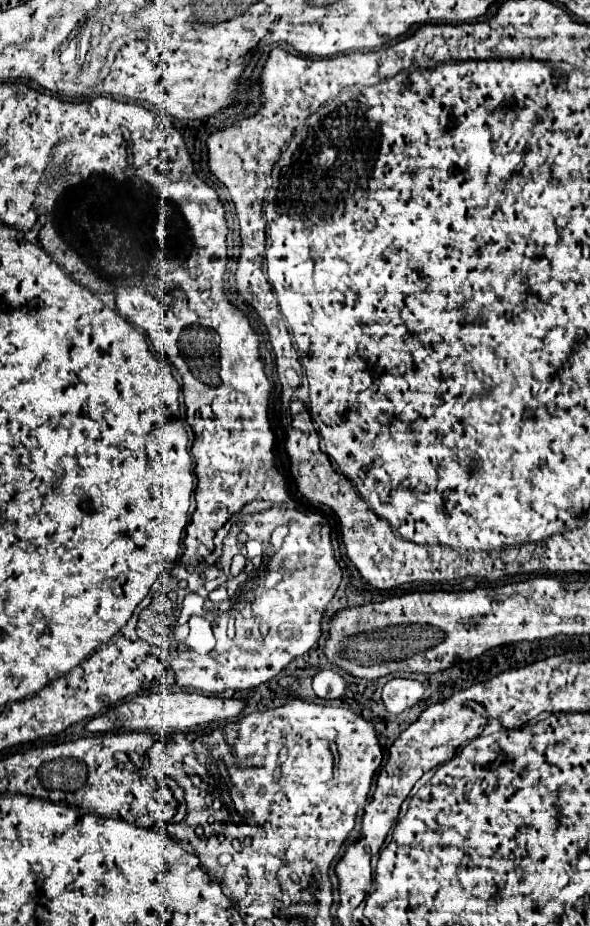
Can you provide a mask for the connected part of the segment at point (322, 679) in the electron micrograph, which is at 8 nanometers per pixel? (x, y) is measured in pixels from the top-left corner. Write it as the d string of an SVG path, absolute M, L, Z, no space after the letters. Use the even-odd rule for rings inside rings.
M323 669L313 677L313 691L321 699L339 699L345 693L345 687L345 679L333 669Z

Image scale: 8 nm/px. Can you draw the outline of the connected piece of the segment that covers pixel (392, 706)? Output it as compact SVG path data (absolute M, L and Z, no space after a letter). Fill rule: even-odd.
M393 677L383 687L383 703L389 713L403 713L405 709L417 705L423 699L427 685L417 679L407 677Z

